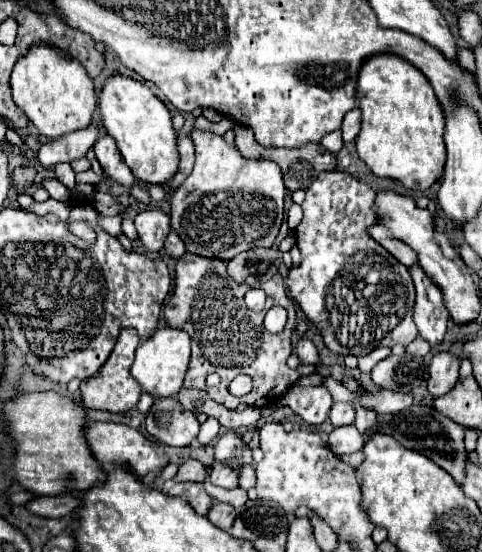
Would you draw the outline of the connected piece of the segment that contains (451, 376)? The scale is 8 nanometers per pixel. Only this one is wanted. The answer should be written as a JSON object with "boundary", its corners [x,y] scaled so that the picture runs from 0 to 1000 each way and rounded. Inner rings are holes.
{"boundary":[[[932,638],[902,641],[890,659],[890,688],[886,688],[890,714],[898,721],[923,717],[927,710],[936,710],[948,688],[952,688],[952,649]]]}

